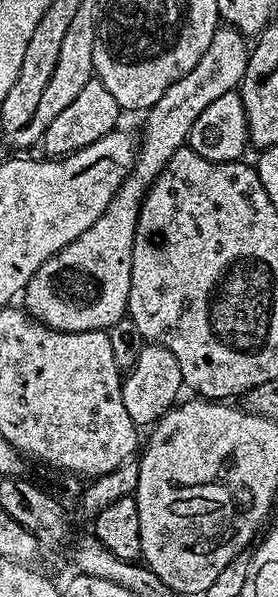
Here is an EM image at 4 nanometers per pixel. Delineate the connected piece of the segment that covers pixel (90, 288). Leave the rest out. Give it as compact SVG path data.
M227 26L217 28L214 42L210 42L210 50L202 54L202 62L198 62L198 66L194 66L190 74L178 78L178 82L174 82L174 86L170 86L170 90L166 90L166 94L162 94L162 98L158 98L158 102L154 102L154 106L147 109L145 116L148 117L144 120L144 133L139 133L138 136L136 161L129 168L128 176L114 194L110 206L94 222L94 226L90 226L90 230L86 230L77 240L70 242L62 250L58 250L58 254L46 258L46 262L38 266L34 278L30 278L30 282L25 286L22 293L22 307L31 319L45 324L47 328L63 332L85 332L86 330L98 332L111 328L114 322L124 317L128 311L128 295L130 294L134 230L144 196L152 188L152 184L158 178L166 162L179 148L187 145L190 126L194 126L198 114L202 114L202 110L206 110L210 102L222 98L222 94L239 89L240 80L246 74L249 51L249 41L237 28Z

